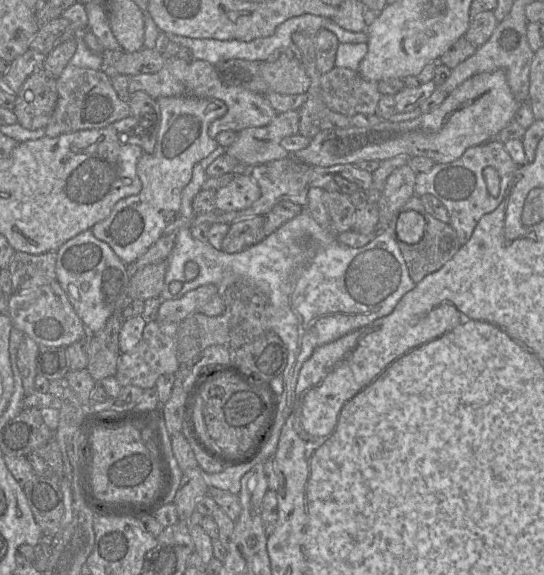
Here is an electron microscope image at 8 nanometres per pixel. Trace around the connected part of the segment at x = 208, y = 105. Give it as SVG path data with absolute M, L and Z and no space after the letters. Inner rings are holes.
M162 97L156 101L161 115L155 150L152 154L144 153L138 160L136 168L142 182L141 192L119 200L109 217L91 228L94 236L107 243L126 265L133 264L142 256L158 240L164 229L179 216L182 192L192 178L194 166L219 146L209 135L210 125L223 117L228 110L223 101L214 98Z

